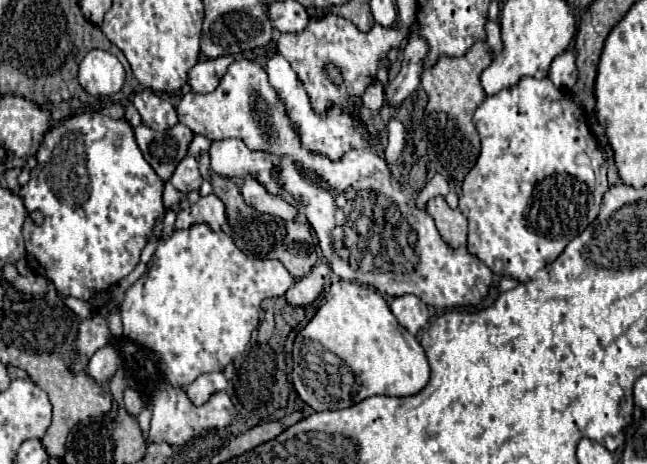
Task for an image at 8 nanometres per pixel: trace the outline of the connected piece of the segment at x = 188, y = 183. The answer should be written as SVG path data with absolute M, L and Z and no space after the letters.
M186 156L174 170L170 184L180 192L198 190L202 184L202 176L198 172L198 160L194 156Z

